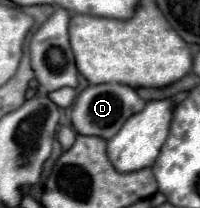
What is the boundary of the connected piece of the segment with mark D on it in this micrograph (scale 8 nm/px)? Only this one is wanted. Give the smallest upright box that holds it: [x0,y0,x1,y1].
[72,84,144,140]

